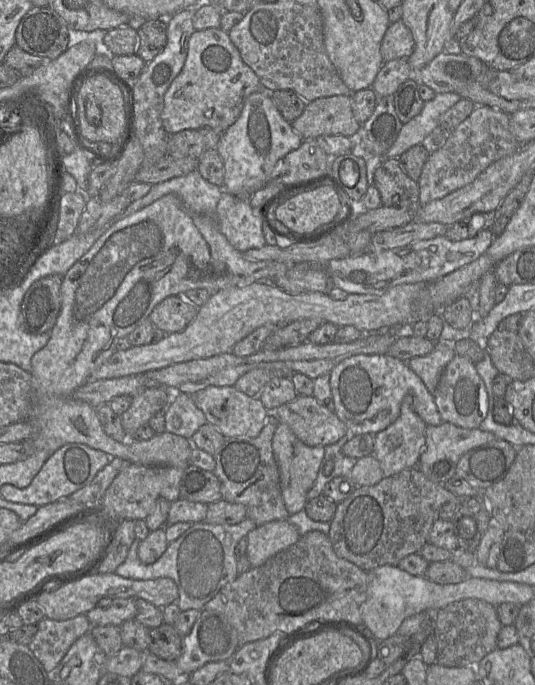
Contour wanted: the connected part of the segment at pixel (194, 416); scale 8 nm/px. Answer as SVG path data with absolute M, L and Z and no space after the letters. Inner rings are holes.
M175 392L172 395L172 398L169 402L169 405L164 411L165 416L165 431L170 432L176 435L185 437L186 439L191 440L195 432L204 424L208 423L205 414L203 411L196 406L191 395L184 392ZM178 416L181 419L181 427L176 428L173 426L173 418Z

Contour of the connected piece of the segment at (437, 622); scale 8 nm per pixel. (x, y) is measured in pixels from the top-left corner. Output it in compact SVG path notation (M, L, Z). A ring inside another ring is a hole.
M475 598L453 602L434 614L434 636L437 640L436 663L445 667L476 665L497 648L498 634L502 624L497 607Z

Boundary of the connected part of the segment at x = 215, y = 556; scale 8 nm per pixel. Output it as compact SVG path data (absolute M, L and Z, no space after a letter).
M249 518L234 525L211 524L206 521L194 523L178 539L169 543L162 556L152 564L144 564L139 559L140 540L135 539L125 561L117 567L115 573L133 580L171 578L178 587L177 604L180 610L202 610L224 586L238 577L236 546L257 526Z

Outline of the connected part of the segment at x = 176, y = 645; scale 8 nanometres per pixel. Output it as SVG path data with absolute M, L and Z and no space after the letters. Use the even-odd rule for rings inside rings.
M163 623L150 630L148 652L163 660L176 662L183 653L183 636L174 625Z

